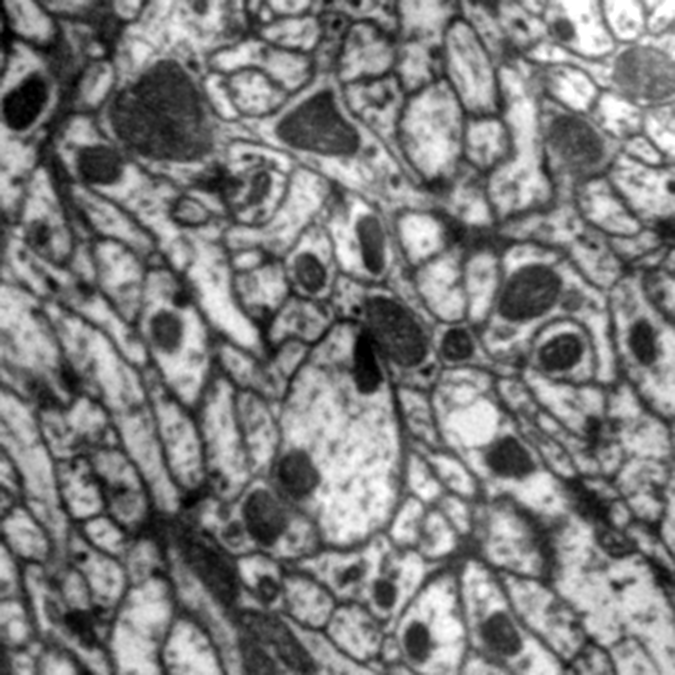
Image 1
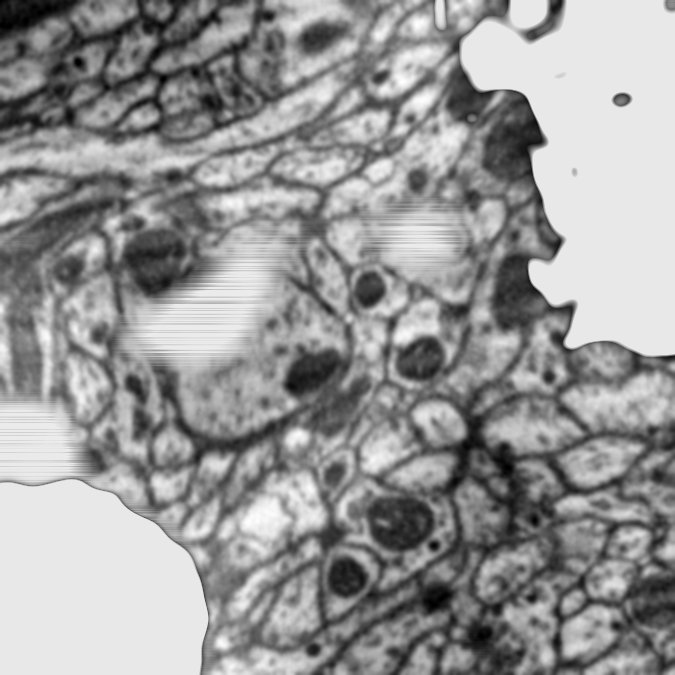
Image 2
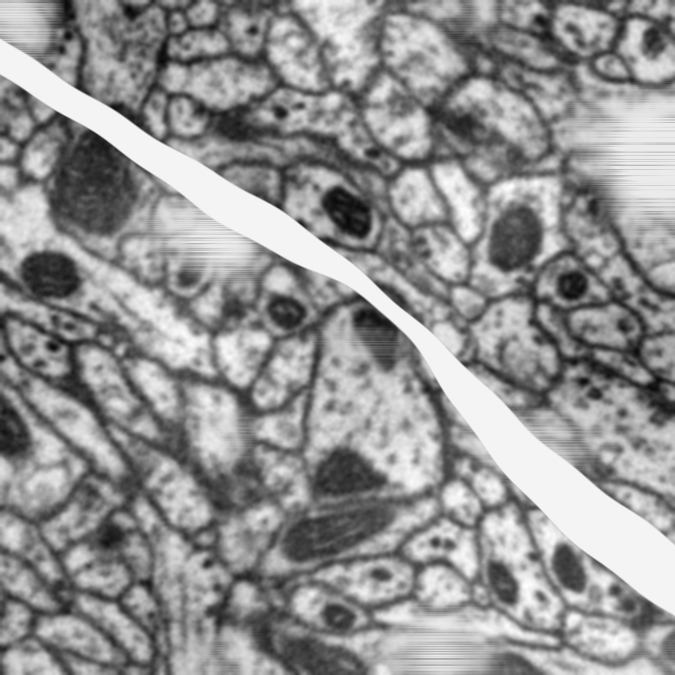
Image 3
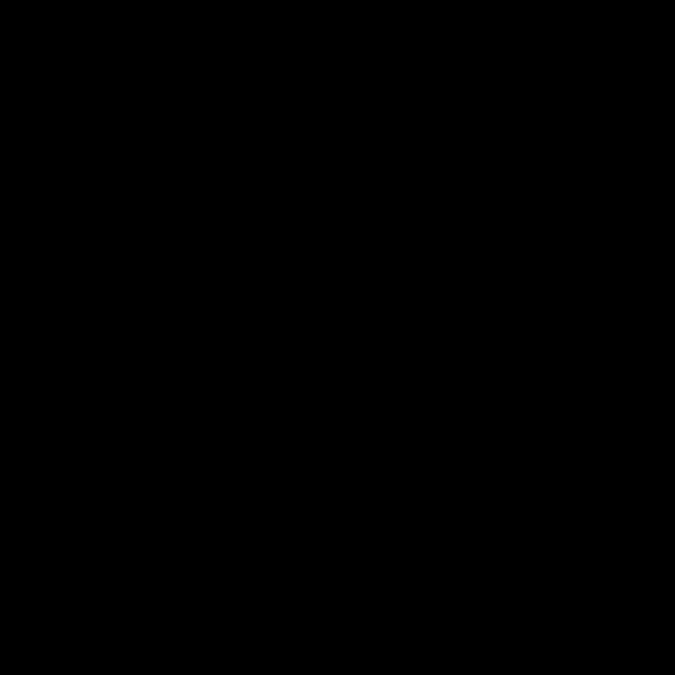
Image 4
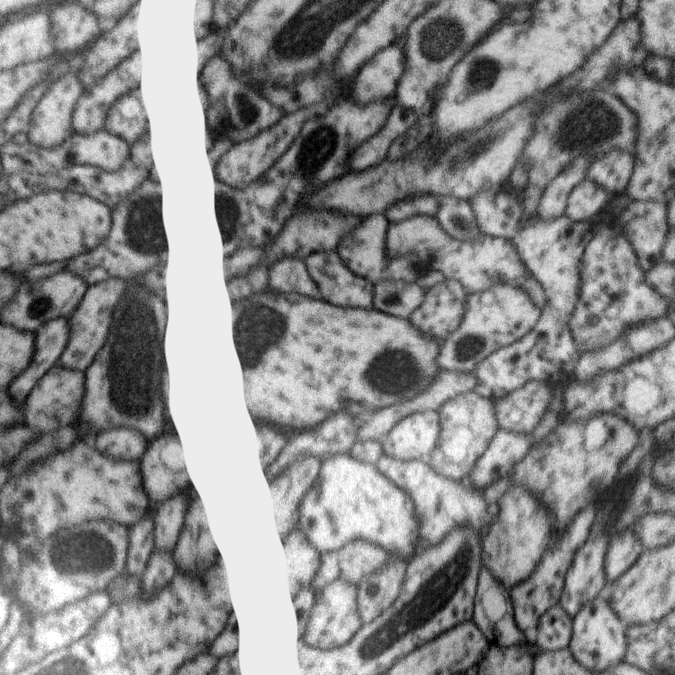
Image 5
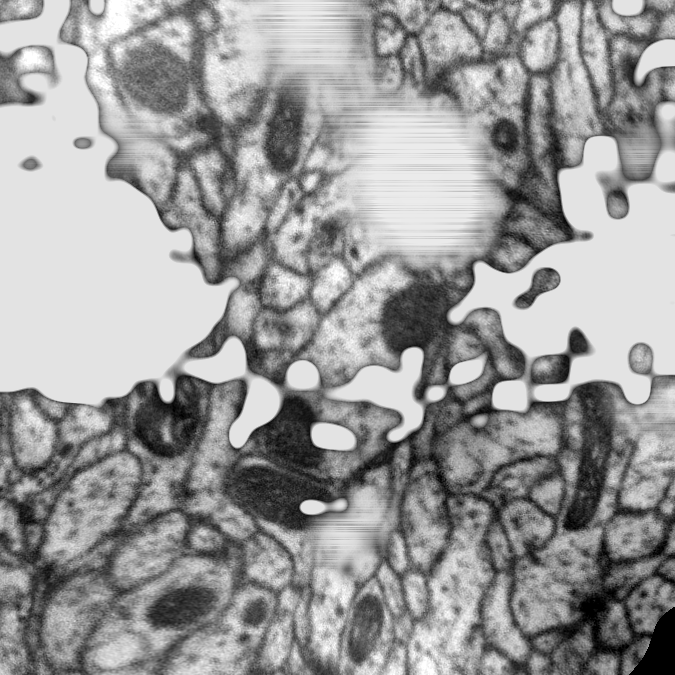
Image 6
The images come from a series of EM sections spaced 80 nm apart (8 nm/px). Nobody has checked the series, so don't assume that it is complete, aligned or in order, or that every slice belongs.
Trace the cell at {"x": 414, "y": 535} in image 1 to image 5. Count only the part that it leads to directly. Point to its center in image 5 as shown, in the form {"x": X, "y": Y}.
{"x": 125, "y": 443}

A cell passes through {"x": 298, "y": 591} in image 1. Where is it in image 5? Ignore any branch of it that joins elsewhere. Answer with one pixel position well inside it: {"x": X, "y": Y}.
{"x": 92, "y": 323}

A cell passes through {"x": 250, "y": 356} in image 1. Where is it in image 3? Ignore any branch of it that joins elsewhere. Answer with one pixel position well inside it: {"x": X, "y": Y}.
{"x": 284, "y": 426}

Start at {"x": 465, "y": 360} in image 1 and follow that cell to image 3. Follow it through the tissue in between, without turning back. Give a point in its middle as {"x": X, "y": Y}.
{"x": 469, "y": 302}

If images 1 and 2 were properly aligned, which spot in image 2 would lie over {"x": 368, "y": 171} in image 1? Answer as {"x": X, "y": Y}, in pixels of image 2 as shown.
{"x": 481, "y": 351}

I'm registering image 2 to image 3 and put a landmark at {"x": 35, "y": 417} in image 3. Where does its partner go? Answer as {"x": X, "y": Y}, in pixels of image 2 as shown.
{"x": 325, "y": 71}

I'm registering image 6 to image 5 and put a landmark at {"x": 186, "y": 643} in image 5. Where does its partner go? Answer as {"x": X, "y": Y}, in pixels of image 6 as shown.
{"x": 469, "y": 592}

